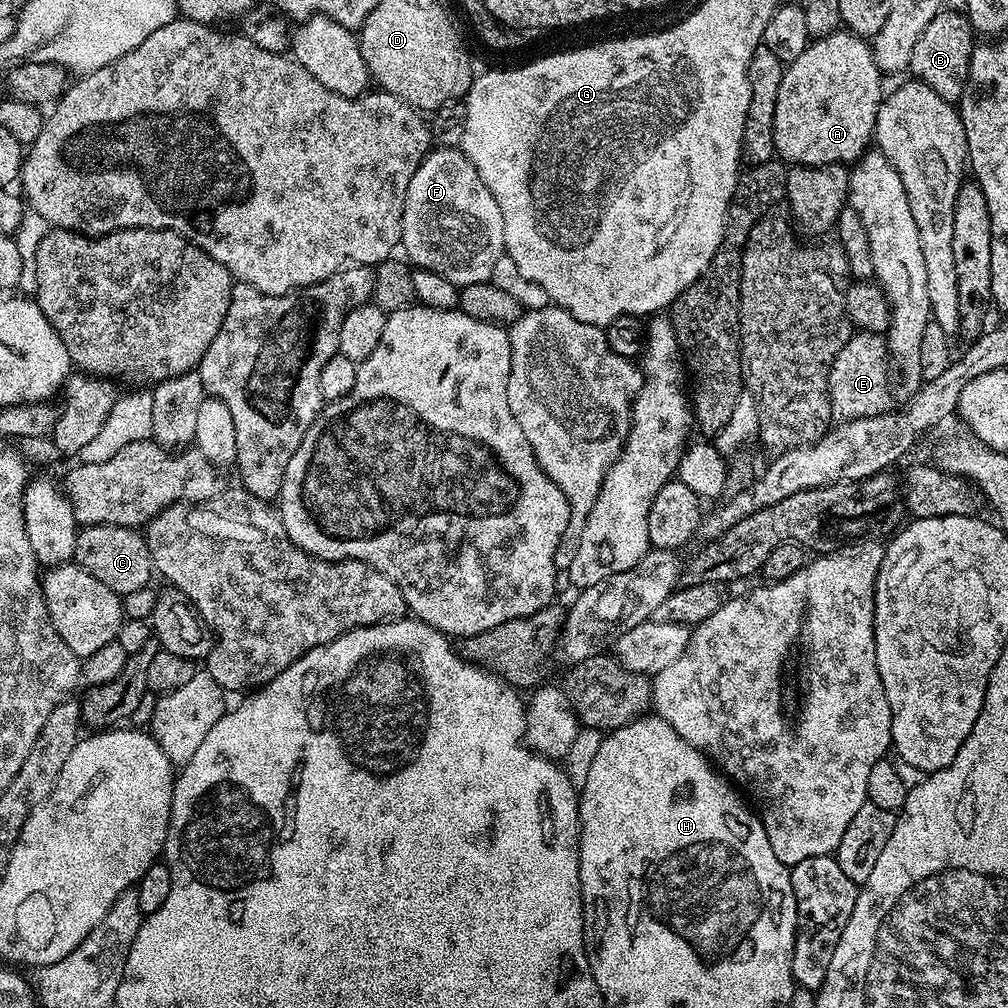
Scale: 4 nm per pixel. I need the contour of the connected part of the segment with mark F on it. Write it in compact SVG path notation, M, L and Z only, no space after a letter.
M437 147L414 170L406 190L400 239L403 255L416 268L434 270L459 289L491 281L494 262L506 254L502 210L459 148Z

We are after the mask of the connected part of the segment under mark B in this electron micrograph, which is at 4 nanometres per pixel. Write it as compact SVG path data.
M940 11L927 24L926 30L922 30L918 43L914 45L914 50L910 53L908 72L915 79L930 86L930 90L934 90L934 94L942 94L942 98L958 102L962 98L964 87L968 81L968 67L974 47L974 33L967 15L963 11L948 11Z

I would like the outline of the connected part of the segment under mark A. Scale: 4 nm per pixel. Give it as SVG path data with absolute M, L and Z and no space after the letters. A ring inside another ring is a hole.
M837 30L828 36L813 39L802 51L802 54L785 67L782 74L782 86L778 86L778 103L774 105L774 146L776 147L776 156L788 166L798 164L843 164L851 166L855 164L865 152L869 151L874 140L876 119L878 118L878 110L882 99L880 79L882 79L880 67L874 62L871 43L865 37L855 36L853 32L847 30Z

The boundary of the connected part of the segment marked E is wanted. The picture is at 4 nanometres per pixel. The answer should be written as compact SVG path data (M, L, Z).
M867 330L857 331L848 341L842 350L838 350L838 358L830 366L828 375L828 401L832 407L833 417L837 421L857 420L858 418L870 418L883 412L893 411L892 404L892 376L888 373L890 369L890 357L888 354L887 339L879 332Z

